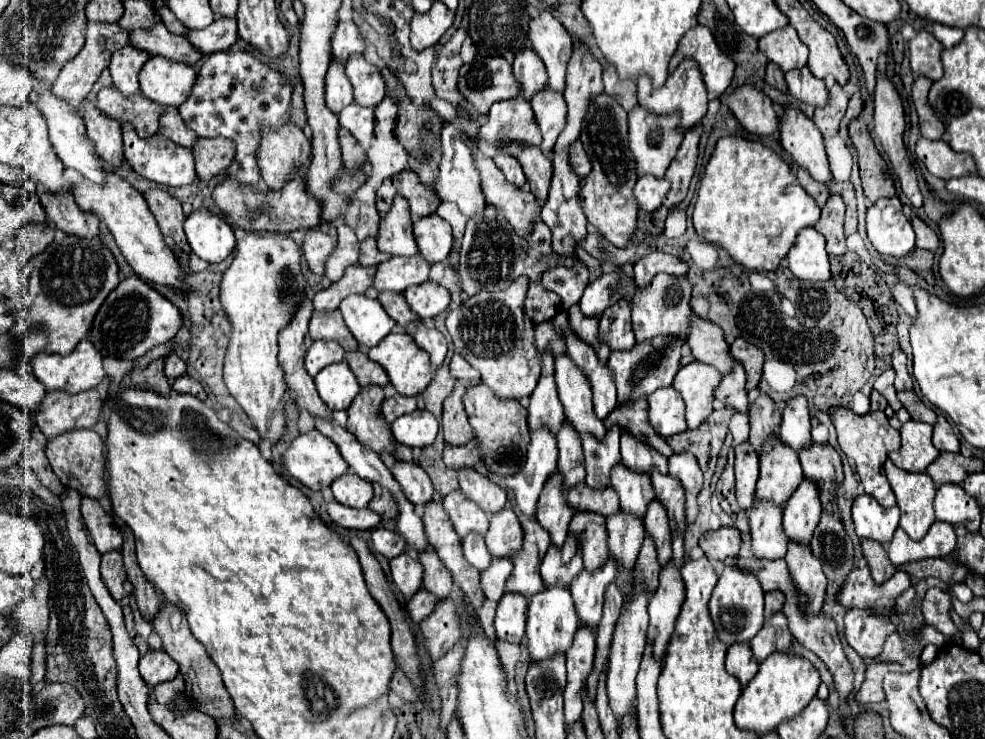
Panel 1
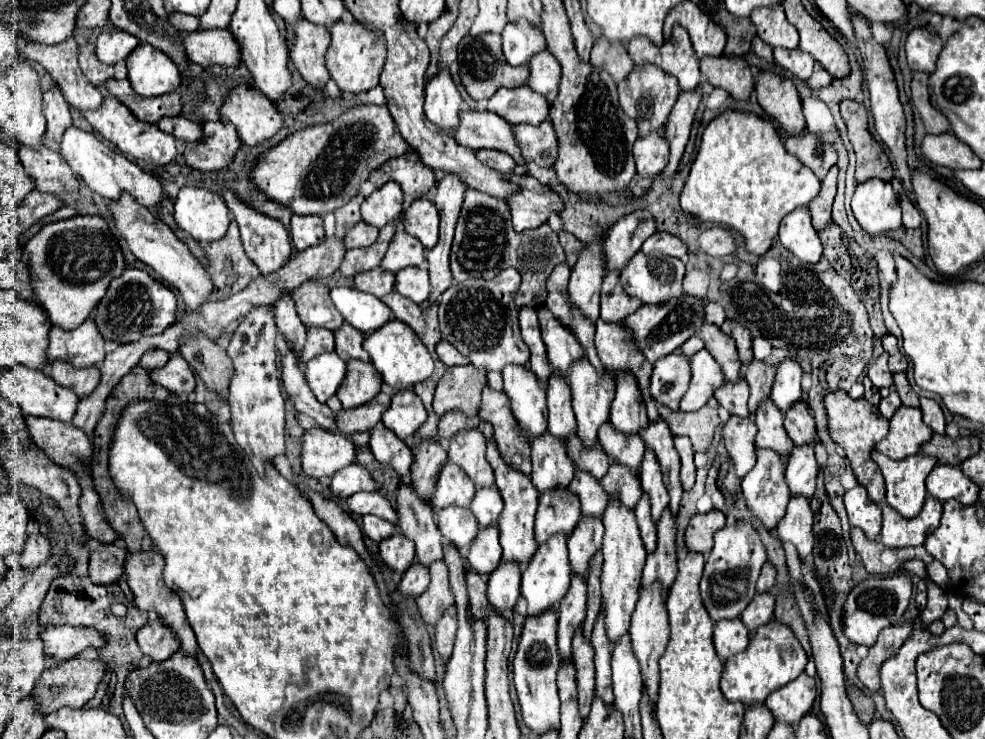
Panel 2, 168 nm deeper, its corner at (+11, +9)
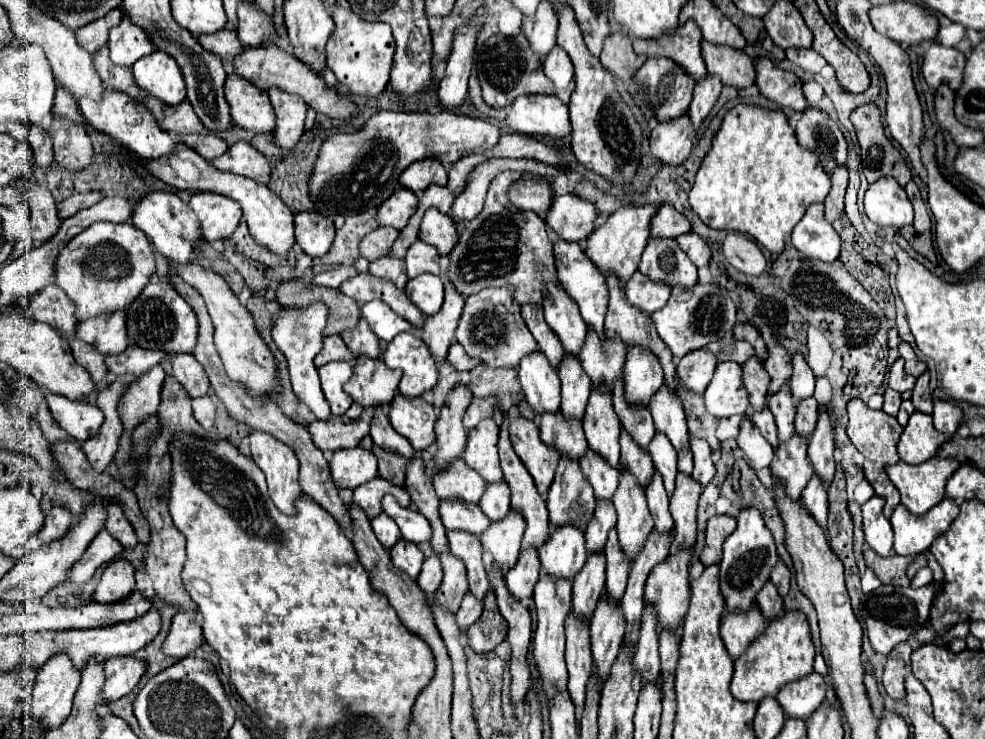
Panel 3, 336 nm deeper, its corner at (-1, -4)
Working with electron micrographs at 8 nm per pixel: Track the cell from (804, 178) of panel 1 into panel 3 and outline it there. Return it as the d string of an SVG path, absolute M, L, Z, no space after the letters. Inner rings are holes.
M808 107L808 113L796 125L798 143L812 151L826 173L832 173L836 167L846 165L848 143L834 121L826 113Z

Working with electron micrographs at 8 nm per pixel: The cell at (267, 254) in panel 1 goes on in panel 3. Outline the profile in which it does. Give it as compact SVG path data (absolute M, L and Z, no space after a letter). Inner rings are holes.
M254 429L248 437L252 459L266 475L274 505L286 515L296 513L294 501L302 495L302 489L298 485L298 459L294 451L264 431Z

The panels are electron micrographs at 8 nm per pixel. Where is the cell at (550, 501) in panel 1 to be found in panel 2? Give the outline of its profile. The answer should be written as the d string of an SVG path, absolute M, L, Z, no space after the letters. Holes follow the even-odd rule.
M548 430L540 440L532 440L532 484L538 492L568 486L574 470L564 440L556 440Z

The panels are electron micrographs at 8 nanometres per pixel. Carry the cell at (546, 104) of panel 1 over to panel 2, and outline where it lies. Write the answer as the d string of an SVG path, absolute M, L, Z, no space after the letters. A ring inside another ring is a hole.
M542 50L530 60L530 78L528 86L546 96L548 102L554 102L560 84L560 62L552 52Z

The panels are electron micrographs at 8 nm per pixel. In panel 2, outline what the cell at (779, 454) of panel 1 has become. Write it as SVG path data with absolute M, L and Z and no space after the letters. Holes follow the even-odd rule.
M772 398L760 400L760 408L756 410L754 418L756 418L754 422L758 426L756 448L772 448L782 456L788 456L790 450L794 448L794 444L782 426L784 414L776 408L776 404L772 404Z

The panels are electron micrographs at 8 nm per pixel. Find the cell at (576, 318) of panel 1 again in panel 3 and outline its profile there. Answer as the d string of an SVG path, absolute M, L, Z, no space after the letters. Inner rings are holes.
M642 205L642 207L624 207L618 209L616 213L612 213L600 227L596 227L592 231L592 235L588 237L588 247L586 247L586 255L588 259L600 269L600 273L604 277L614 275L618 277L620 285L624 285L628 281L628 277L638 269L640 263L640 255L648 243L648 225L652 219L652 213L658 211L658 205Z

